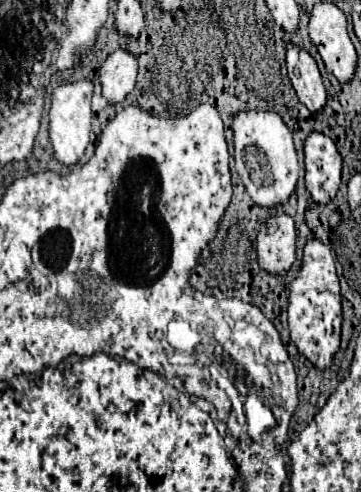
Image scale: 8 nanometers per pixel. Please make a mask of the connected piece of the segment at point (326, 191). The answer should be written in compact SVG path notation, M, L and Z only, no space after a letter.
M311 132L305 138L305 186L315 202L327 204L335 198L341 182L341 164L341 154L327 134Z

